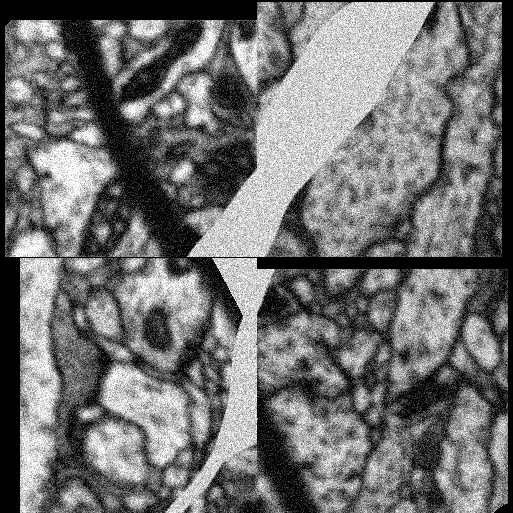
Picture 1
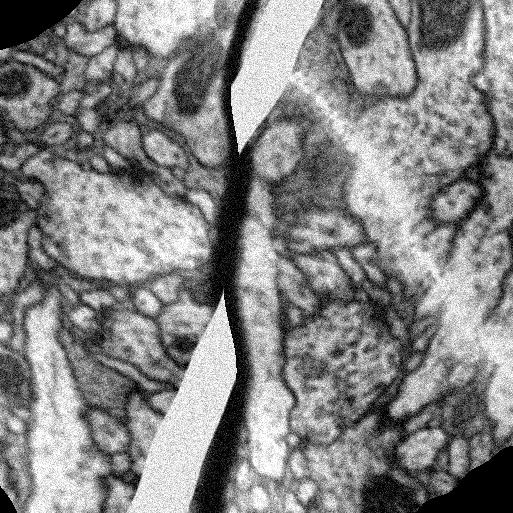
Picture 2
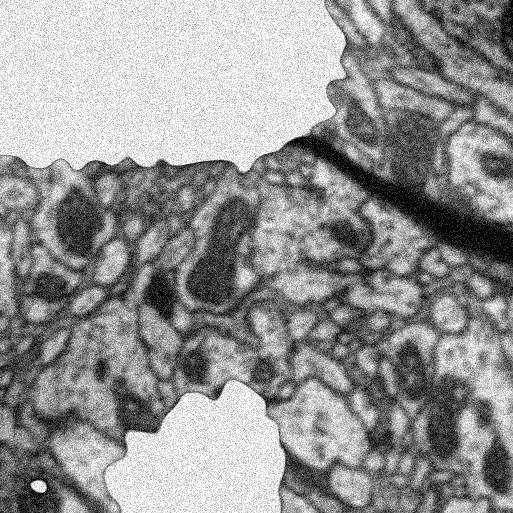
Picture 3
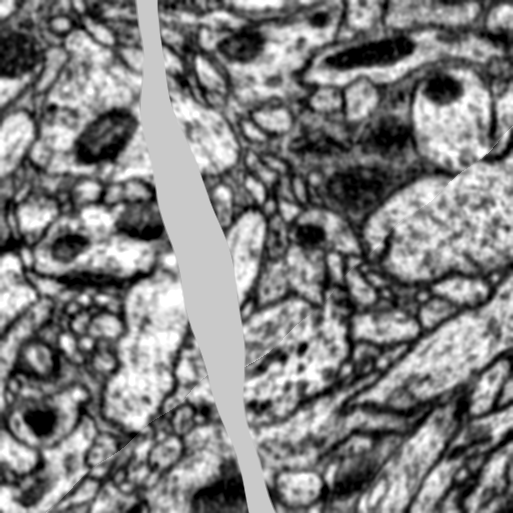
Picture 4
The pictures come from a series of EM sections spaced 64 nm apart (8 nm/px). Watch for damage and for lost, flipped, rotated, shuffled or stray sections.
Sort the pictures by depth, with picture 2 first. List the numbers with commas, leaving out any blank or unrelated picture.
2, 4, 1, 3

